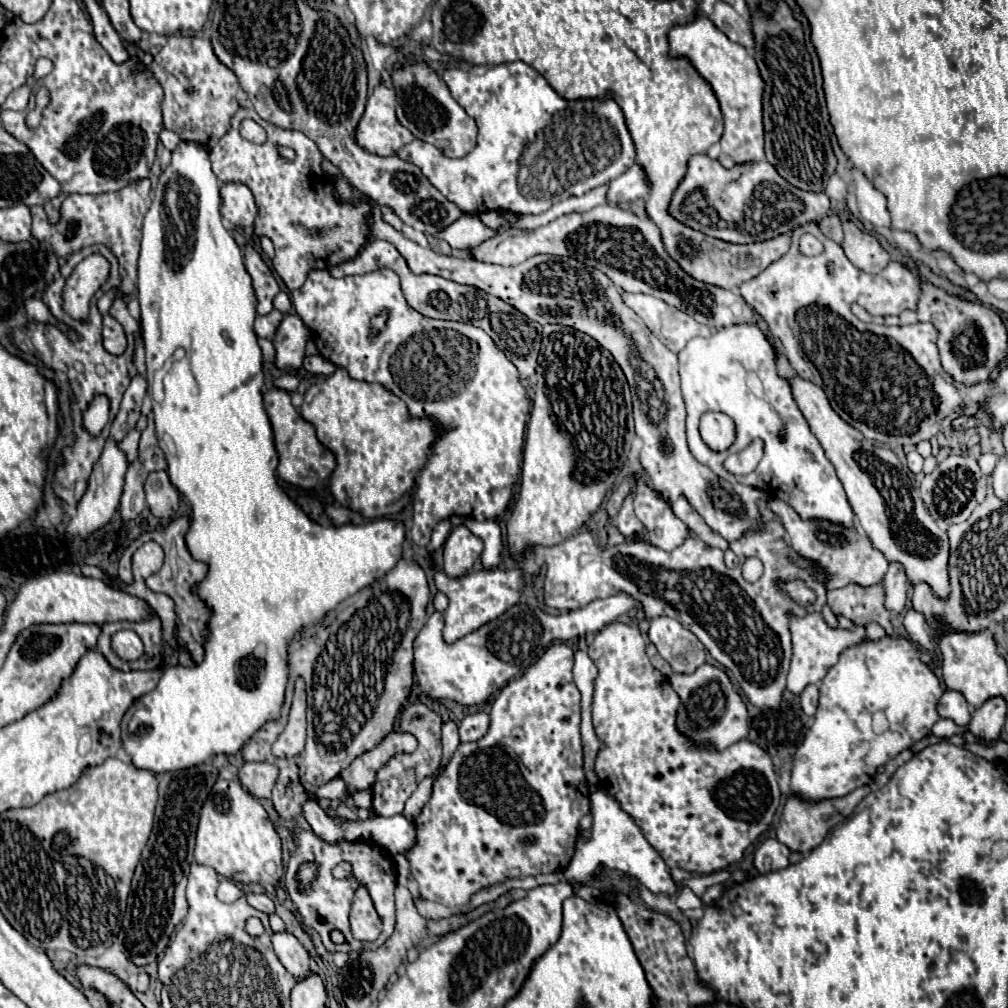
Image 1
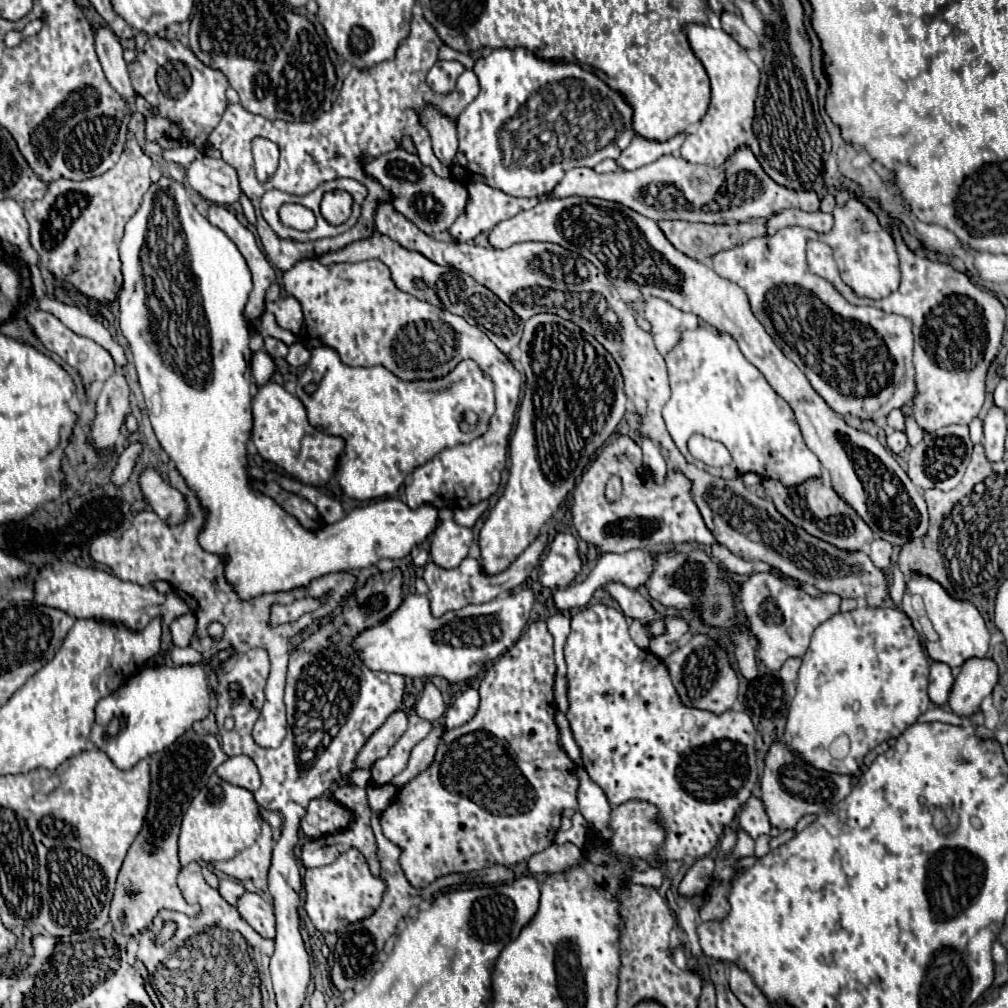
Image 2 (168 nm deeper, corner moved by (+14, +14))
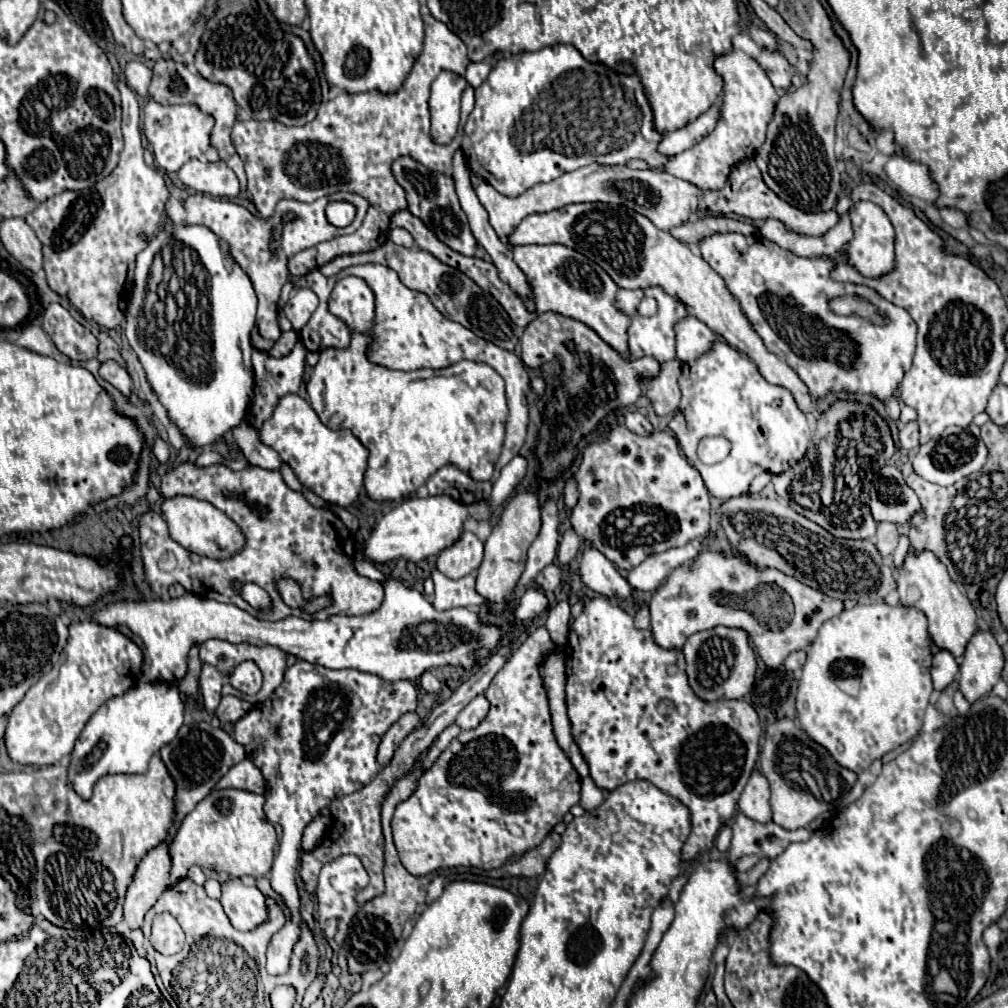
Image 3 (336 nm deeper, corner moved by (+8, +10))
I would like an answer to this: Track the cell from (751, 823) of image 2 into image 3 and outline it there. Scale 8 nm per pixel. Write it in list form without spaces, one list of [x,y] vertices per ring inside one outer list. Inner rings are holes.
[[[754,767],[738,799],[738,809],[754,821],[768,823],[772,819],[772,809],[768,809],[768,793],[770,793],[770,787],[768,787],[766,777],[758,771],[758,767]]]

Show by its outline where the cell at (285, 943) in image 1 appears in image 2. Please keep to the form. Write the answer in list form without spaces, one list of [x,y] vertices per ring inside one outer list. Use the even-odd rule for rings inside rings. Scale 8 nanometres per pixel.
[[[246,893],[238,901],[236,907],[242,913],[242,917],[250,923],[250,927],[254,927],[264,939],[274,939],[276,937],[276,917],[274,917],[274,909],[260,895]]]

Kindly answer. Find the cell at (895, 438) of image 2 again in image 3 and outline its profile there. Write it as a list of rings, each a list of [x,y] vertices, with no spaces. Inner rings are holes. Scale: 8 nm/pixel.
[[[910,421],[900,429],[900,447],[916,449],[918,447],[918,423]]]

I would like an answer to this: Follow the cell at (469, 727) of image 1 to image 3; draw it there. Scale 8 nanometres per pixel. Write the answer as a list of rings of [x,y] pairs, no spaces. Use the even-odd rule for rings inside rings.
[[[480,695],[480,697],[472,699],[472,701],[460,711],[460,715],[458,715],[458,719],[456,719],[456,725],[460,725],[462,729],[474,729],[474,727],[478,727],[478,723],[486,717],[488,709],[490,709],[488,699],[486,699],[484,695]]]

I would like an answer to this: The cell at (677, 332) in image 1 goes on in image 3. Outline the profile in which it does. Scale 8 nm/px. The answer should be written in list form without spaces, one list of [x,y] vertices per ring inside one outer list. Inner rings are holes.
[[[688,315],[676,325],[678,359],[686,363],[706,355],[720,337],[705,323]]]

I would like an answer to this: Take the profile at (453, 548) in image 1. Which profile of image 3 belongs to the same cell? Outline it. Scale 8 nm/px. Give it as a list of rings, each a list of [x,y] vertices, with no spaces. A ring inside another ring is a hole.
[[[464,531],[452,547],[444,549],[438,555],[436,567],[446,577],[460,579],[478,569],[478,565],[482,563],[482,553],[484,553],[484,543],[474,533]]]

